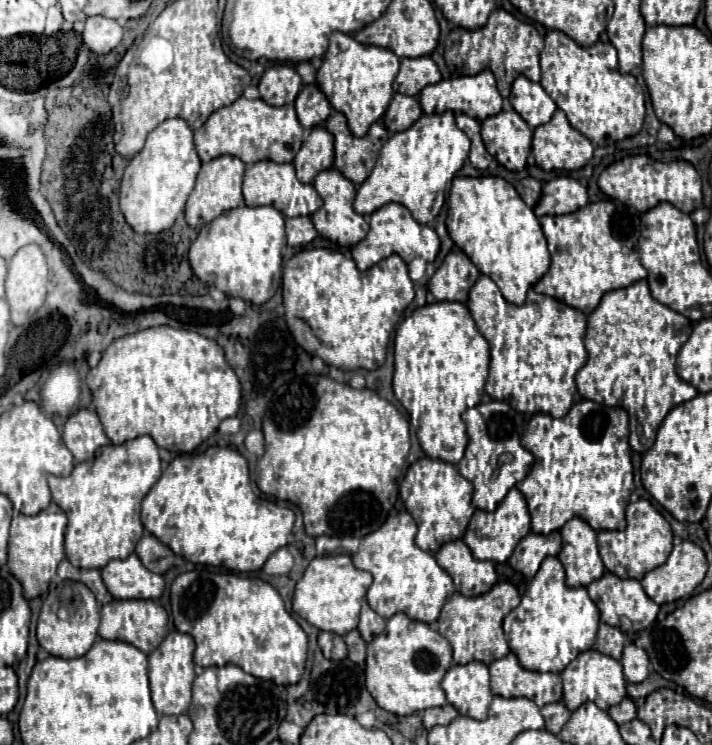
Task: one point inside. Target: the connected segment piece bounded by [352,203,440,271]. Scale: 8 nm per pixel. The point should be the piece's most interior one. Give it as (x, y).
(392, 229)

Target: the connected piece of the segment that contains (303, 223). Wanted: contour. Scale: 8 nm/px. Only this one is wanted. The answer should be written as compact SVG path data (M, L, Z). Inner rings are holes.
M310 217L286 219L286 237L288 237L290 247L308 245L316 237L316 229L314 229Z

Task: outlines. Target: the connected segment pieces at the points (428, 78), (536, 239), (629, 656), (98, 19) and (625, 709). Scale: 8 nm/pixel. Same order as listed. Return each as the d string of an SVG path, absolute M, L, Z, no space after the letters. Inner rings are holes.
M430 57L402 59L400 71L394 79L394 91L402 93L402 95L416 97L426 85L434 85L440 79L442 79L440 71Z
M456 177L448 195L448 217L446 229L452 241L470 257L470 261L480 269L480 273L492 277L492 281L502 291L504 299L522 305L526 301L528 289L540 281L540 277L550 267L550 253L546 247L546 239L534 211L522 201L516 189L500 177Z
M628 643L620 663L624 665L624 677L628 683L642 683L648 677L648 655L644 649Z
M102 15L88 17L82 31L82 41L92 53L110 53L122 41L122 25Z
M624 697L618 705L614 705L614 707L608 709L608 715L610 715L618 725L624 725L624 723L628 723L628 721L632 721L632 719L636 717L636 707L634 707L632 699Z

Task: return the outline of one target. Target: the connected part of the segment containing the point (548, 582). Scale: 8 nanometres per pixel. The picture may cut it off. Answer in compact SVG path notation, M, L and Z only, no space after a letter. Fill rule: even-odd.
M546 557L532 579L520 605L504 619L504 635L510 651L528 671L562 673L580 653L592 649L600 615L586 589L570 589L564 583L564 567L556 557Z

